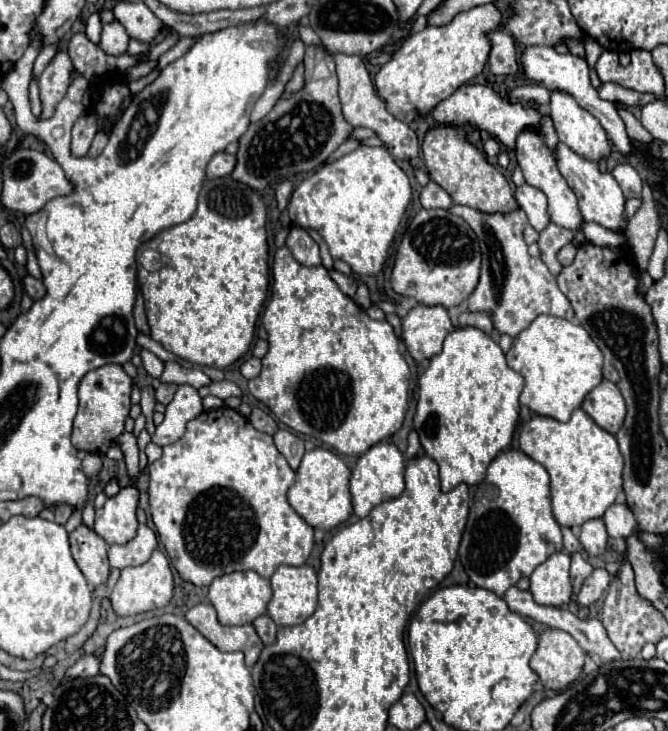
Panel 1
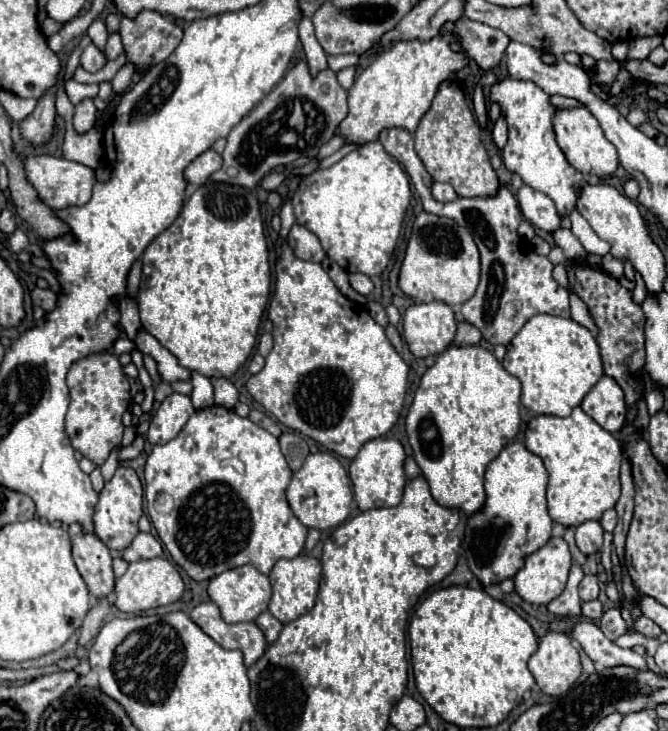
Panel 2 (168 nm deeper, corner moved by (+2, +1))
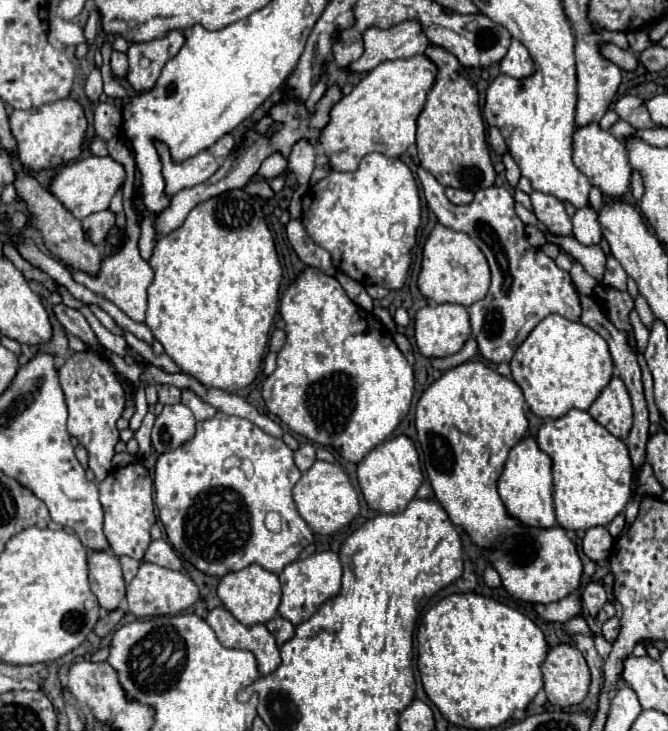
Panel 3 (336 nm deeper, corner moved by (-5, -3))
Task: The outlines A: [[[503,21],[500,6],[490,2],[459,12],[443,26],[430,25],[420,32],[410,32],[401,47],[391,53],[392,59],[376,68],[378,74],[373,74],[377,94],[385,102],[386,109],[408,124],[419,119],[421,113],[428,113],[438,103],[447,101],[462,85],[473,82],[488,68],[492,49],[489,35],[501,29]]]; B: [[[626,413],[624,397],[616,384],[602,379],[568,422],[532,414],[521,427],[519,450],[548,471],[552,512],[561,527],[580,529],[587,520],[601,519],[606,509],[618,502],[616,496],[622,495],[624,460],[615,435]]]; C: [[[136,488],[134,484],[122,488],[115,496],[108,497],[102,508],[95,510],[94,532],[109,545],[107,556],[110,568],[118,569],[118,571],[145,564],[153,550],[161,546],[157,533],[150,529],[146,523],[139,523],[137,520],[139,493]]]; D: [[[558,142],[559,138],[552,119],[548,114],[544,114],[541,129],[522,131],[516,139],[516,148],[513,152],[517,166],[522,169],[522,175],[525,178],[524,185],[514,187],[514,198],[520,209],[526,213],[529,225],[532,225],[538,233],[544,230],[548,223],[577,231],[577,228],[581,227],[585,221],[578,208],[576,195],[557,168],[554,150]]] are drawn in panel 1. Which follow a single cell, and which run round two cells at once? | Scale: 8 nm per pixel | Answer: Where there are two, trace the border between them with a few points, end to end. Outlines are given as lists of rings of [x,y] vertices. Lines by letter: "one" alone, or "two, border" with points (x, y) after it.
A: one
B: two, border (580, 408), (601, 427), (614, 435)
C: two, border (139, 523), (133, 536), (127, 541), (109, 545)
D: two, border (525, 184), (537, 187), (545, 195), (546, 211), (551, 222)

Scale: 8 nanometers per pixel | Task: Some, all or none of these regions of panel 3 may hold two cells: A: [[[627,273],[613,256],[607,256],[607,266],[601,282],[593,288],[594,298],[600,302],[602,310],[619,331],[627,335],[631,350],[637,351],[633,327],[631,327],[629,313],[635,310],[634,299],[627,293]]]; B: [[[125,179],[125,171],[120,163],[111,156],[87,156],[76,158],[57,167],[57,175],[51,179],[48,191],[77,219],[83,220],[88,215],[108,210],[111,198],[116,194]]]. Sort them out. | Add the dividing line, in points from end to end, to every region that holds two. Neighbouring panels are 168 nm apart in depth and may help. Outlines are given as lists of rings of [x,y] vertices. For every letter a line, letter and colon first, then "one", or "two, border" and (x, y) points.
A: two, border (599, 282), (612, 286), (625, 291)
B: one

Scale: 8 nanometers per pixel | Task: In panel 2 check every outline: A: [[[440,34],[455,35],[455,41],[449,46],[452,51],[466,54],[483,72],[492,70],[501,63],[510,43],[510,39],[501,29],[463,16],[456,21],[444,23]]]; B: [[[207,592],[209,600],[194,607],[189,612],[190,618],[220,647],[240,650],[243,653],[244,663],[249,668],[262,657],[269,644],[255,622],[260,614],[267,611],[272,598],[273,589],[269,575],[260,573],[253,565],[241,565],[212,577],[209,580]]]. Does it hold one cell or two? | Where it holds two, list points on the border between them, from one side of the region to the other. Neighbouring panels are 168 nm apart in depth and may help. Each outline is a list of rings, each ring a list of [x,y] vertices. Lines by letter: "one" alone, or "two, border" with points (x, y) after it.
A: one
B: two, border (209, 600), (219, 608), (220, 615), (227, 622), (250, 620), (254, 622)

